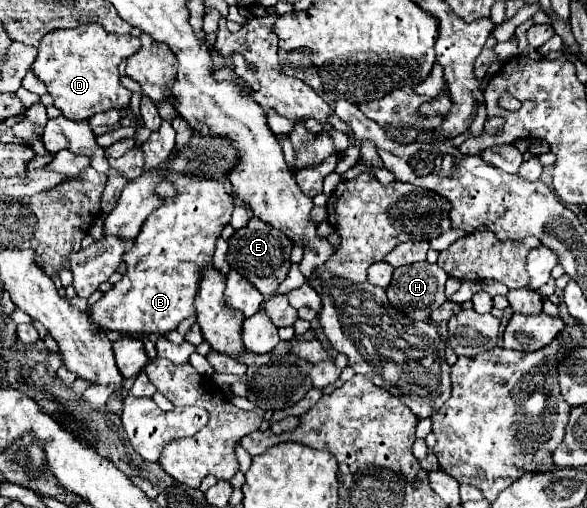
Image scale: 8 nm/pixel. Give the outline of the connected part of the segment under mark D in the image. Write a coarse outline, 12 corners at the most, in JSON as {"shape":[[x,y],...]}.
{"shape":[[98,23],[40,41],[32,69],[66,119],[130,107],[138,37]]}

